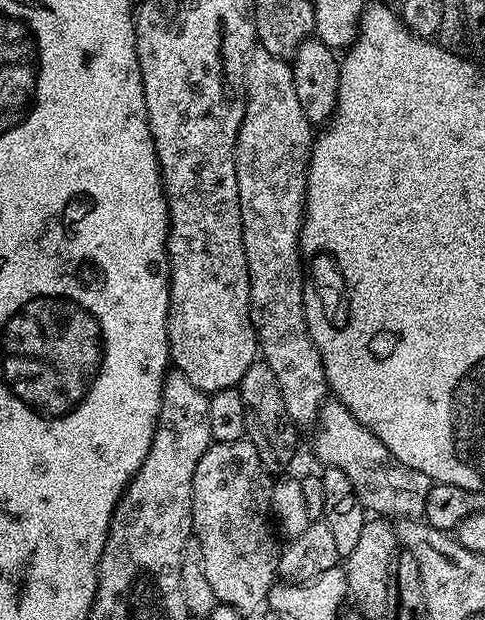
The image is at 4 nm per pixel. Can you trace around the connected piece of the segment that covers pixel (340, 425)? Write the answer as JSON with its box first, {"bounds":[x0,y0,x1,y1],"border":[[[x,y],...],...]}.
{"bounds":[314,398,434,519],"border":[[[333,398],[327,399],[320,410],[316,428],[320,430],[314,436],[314,452],[317,458],[325,467],[336,467],[339,471],[346,473],[351,484],[354,485],[355,492],[358,493],[359,502],[364,506],[365,511],[392,518],[417,519],[423,515],[426,498],[434,484],[432,479],[424,473],[402,464],[386,448],[386,444],[383,444],[365,425],[361,424],[345,405]]]}

